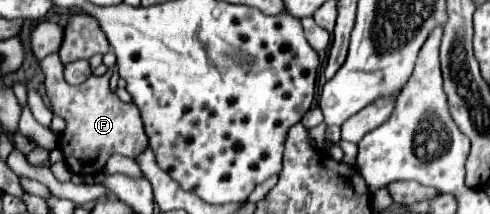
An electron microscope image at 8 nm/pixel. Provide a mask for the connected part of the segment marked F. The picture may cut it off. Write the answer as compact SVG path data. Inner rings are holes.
M49 55L43 59L41 69L45 75L45 91L51 101L51 111L65 119L65 131L59 137L59 149L63 151L71 173L97 175L105 169L105 163L111 155L117 153L135 159L149 147L137 107L133 103L123 103L115 93L111 93L109 77L117 70L116 65L103 77L89 77L81 85L69 85L65 81L65 65L61 63L59 55Z

